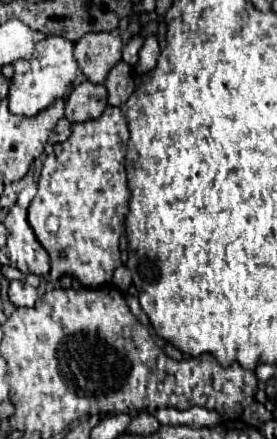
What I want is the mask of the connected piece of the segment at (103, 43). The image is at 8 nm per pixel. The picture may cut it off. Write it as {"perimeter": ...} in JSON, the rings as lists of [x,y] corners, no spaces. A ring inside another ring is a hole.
{"perimeter":[[[110,32],[86,34],[74,44],[74,58],[90,82],[104,84],[110,68],[122,60],[122,40]]]}

